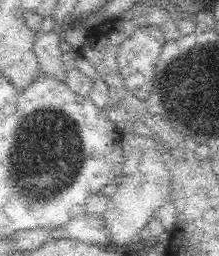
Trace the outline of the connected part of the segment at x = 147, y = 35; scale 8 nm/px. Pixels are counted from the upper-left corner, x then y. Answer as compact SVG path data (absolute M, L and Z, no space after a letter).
M139 26L120 44L117 63L128 93L148 97L154 85L154 69L166 43L160 26Z

